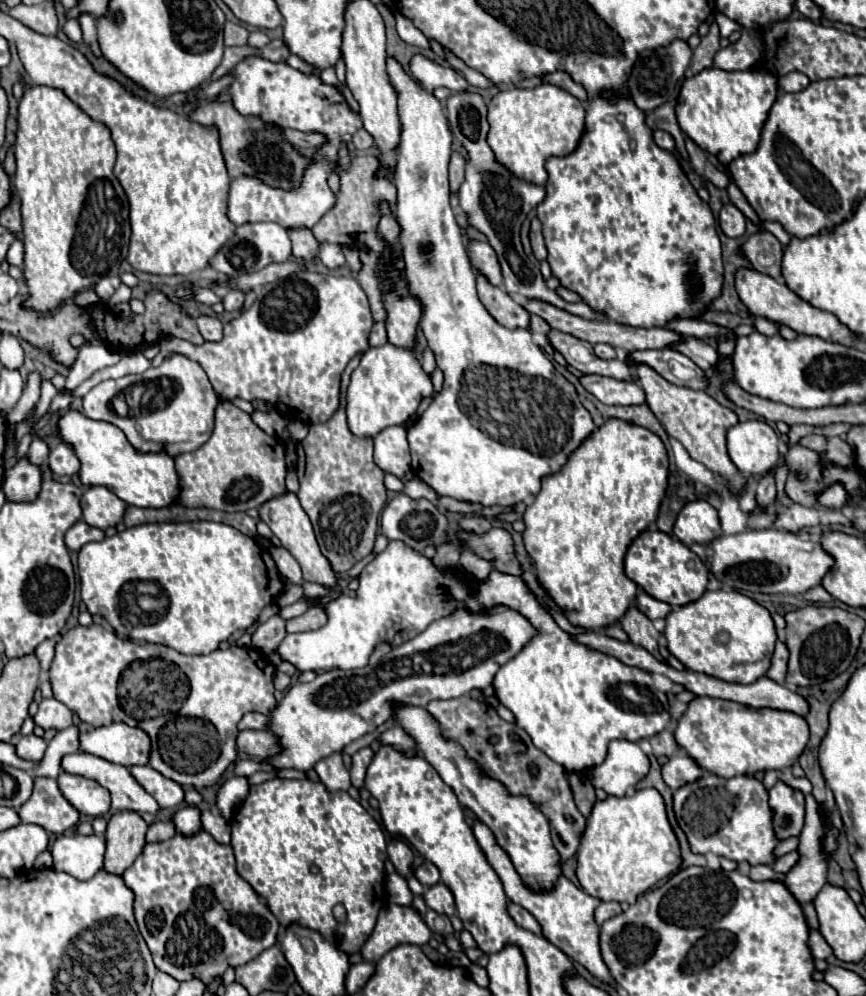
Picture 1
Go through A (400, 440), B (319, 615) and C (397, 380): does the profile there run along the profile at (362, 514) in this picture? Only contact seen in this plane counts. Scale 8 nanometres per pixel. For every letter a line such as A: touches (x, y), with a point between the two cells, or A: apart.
A: touches (374, 460)
B: apart
C: touches (344, 404)

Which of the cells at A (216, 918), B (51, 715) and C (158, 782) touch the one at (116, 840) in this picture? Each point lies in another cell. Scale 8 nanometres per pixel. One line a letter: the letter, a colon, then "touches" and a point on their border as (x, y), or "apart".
A: touches (134, 860)
B: apart
C: apart

